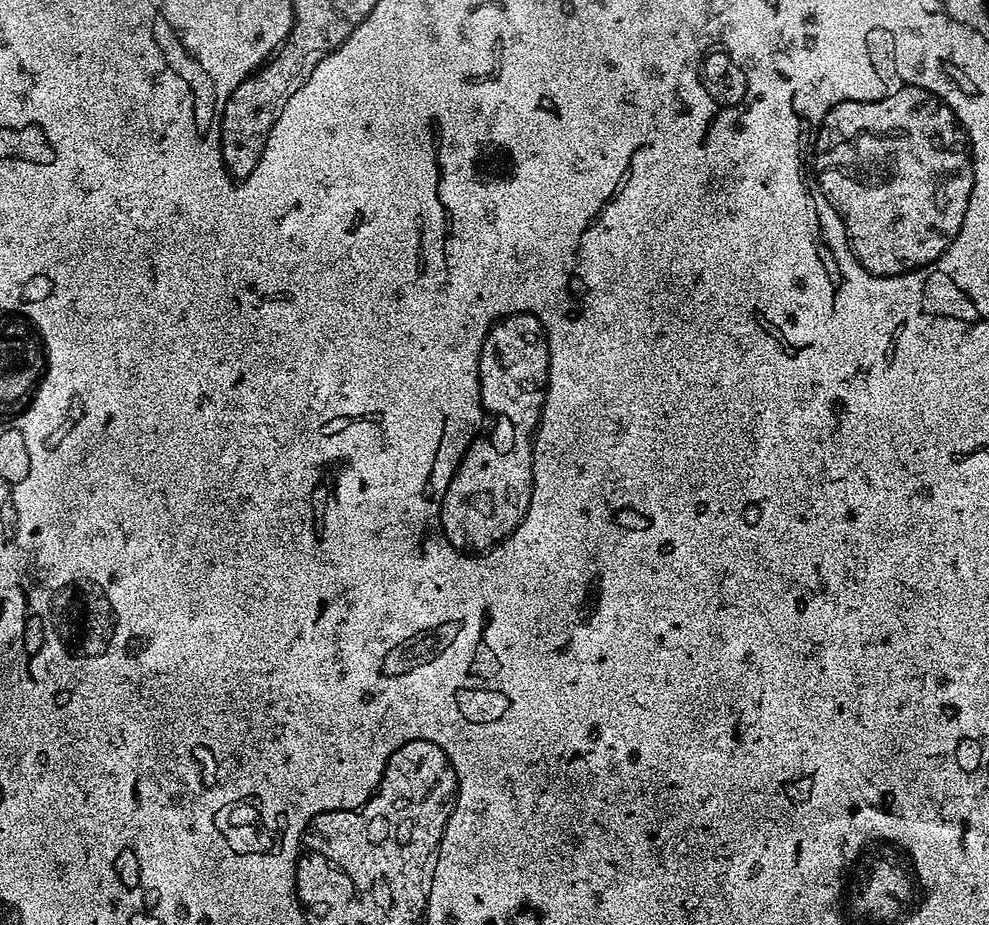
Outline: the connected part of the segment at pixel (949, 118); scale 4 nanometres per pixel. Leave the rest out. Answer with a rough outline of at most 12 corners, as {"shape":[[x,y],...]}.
{"shape":[[900,86],[820,123],[810,164],[876,276],[954,242],[972,153]]}

